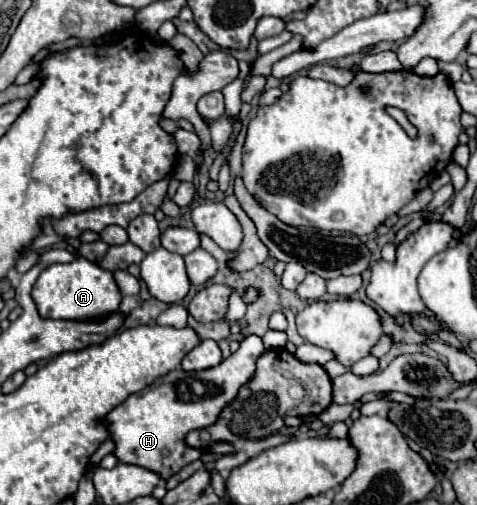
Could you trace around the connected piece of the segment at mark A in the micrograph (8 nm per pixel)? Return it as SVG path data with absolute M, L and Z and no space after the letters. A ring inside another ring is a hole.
M77 257L71 263L53 263L43 269L31 289L31 297L41 317L71 321L103 321L119 311L123 299L113 273L85 257Z

